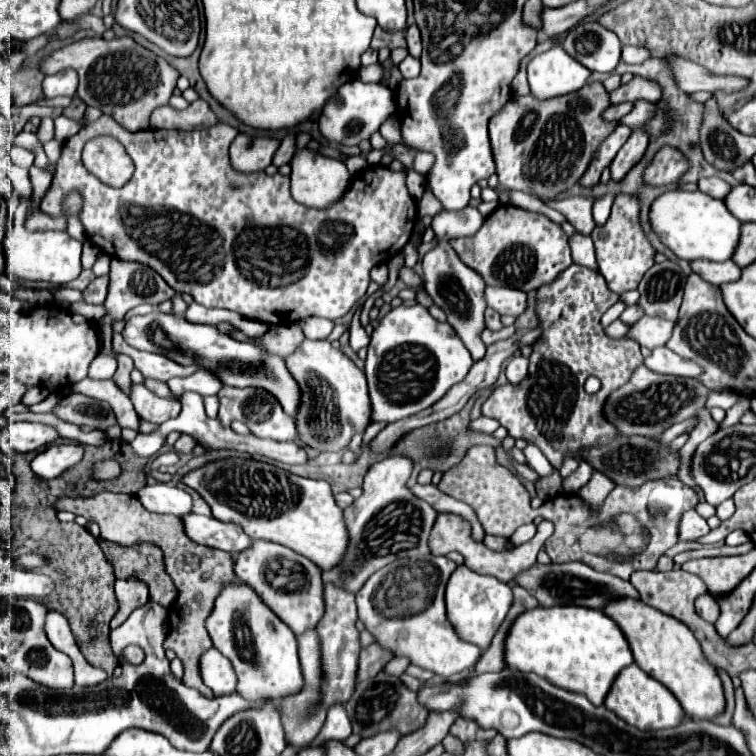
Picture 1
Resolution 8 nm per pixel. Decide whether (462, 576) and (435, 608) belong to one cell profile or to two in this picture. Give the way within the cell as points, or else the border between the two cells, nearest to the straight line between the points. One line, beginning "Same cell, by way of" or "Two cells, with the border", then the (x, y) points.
Two cells, with the border (458, 566), (450, 576), (444, 592), (447, 619), (463, 641), (474, 643), (477, 647), (481, 648), (482, 652)

